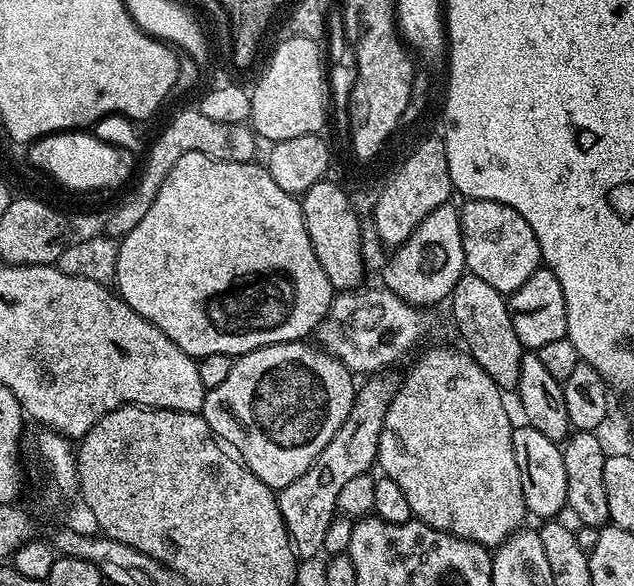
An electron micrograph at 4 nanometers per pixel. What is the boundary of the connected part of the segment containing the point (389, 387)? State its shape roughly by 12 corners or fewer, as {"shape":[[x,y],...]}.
{"shape":[[398,369],[361,380],[316,461],[277,492],[303,560],[319,554],[344,484],[378,462]]}

